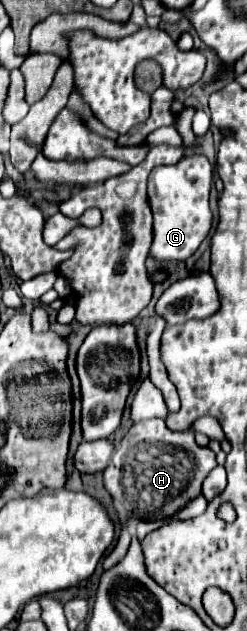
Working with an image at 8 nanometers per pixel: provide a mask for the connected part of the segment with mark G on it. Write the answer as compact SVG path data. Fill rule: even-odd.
M192 149L176 165L162 165L148 177L148 203L154 215L154 243L150 253L158 261L188 259L204 241L212 227L208 195L212 185L212 165L200 151Z

